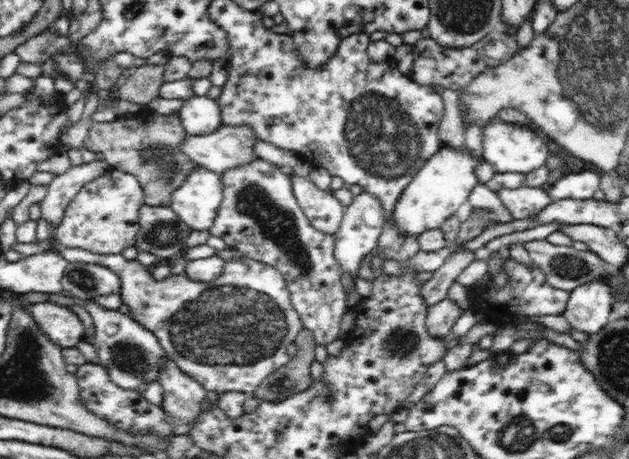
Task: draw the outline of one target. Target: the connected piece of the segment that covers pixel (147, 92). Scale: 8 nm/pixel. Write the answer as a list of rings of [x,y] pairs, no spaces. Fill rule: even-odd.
[[[145,65],[135,69],[135,74],[126,79],[126,83],[118,90],[118,98],[140,105],[149,105],[160,95],[164,83],[164,67],[161,65]]]

